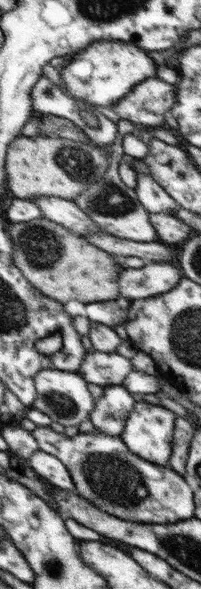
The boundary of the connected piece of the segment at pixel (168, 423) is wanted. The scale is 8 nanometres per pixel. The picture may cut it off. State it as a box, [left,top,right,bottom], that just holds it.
[119,402,176,465]

